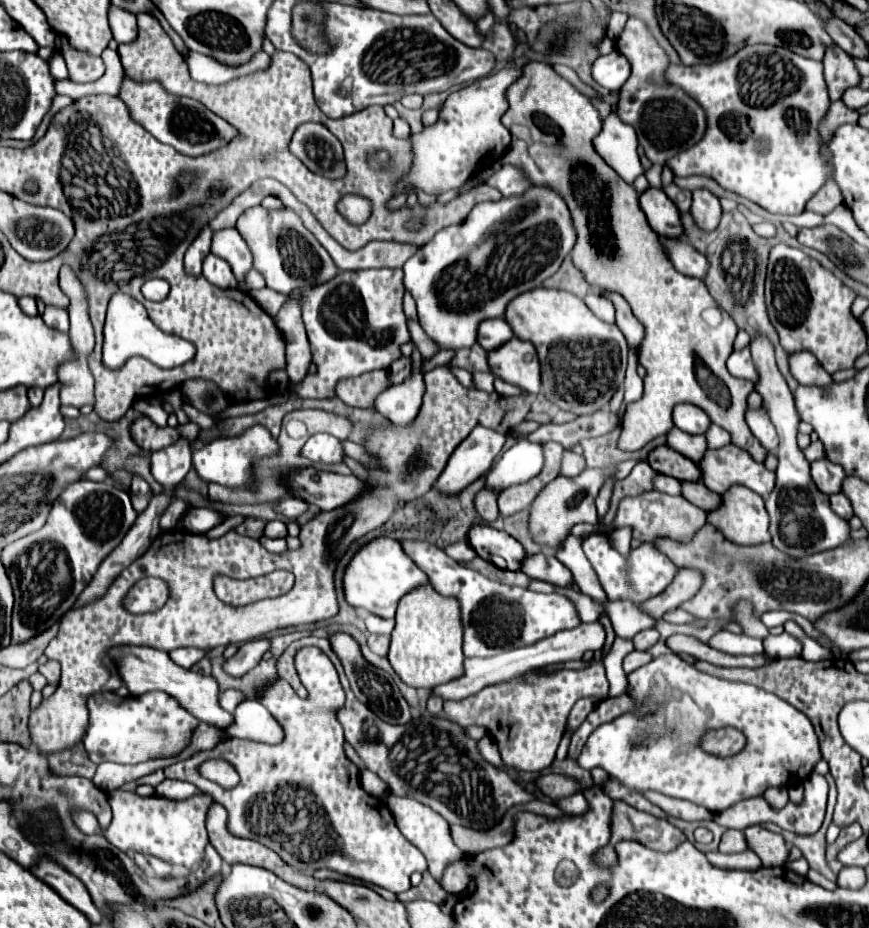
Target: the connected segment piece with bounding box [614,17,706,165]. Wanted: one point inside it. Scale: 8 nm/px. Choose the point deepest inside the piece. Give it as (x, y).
(667, 120)

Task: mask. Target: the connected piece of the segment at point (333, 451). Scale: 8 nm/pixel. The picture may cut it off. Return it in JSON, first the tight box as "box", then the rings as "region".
{"box":[300,433,346,463],"region":[[[318,433],[306,441],[306,445],[300,449],[300,457],[316,463],[342,463],[346,453],[340,439],[328,433]]]}

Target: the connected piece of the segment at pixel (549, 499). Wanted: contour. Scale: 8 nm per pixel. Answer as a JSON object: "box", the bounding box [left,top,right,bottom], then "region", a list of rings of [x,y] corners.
{"box":[530,465,616,549],"region":[[[616,465],[602,467],[602,469],[584,469],[576,477],[556,477],[552,483],[548,483],[548,487],[540,491],[540,495],[534,499],[530,507],[530,531],[534,541],[556,549],[576,523],[598,525],[600,517],[596,513],[594,499],[598,491],[604,487],[604,483],[614,477],[616,477]]]}

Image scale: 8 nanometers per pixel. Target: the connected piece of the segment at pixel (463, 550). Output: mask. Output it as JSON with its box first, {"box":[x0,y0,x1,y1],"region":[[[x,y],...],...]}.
{"box":[444,543,476,563],"region":[[[452,543],[452,545],[448,545],[444,549],[444,553],[448,557],[452,557],[454,561],[458,561],[458,563],[466,563],[466,561],[470,561],[476,555],[476,551],[470,545],[466,545],[466,543]]]}

